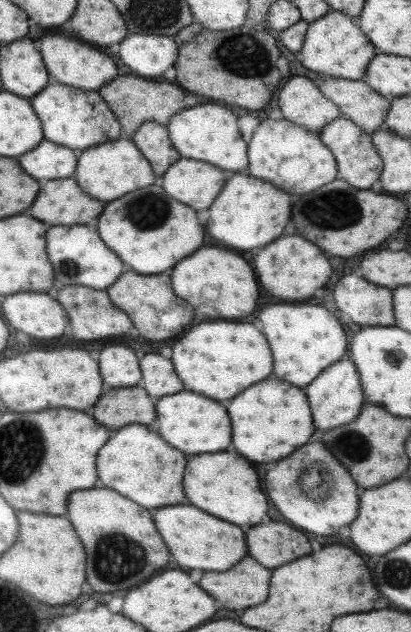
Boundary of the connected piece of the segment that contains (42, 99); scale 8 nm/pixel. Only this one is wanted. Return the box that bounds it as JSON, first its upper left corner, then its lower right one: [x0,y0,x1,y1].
[29,83,121,149]

